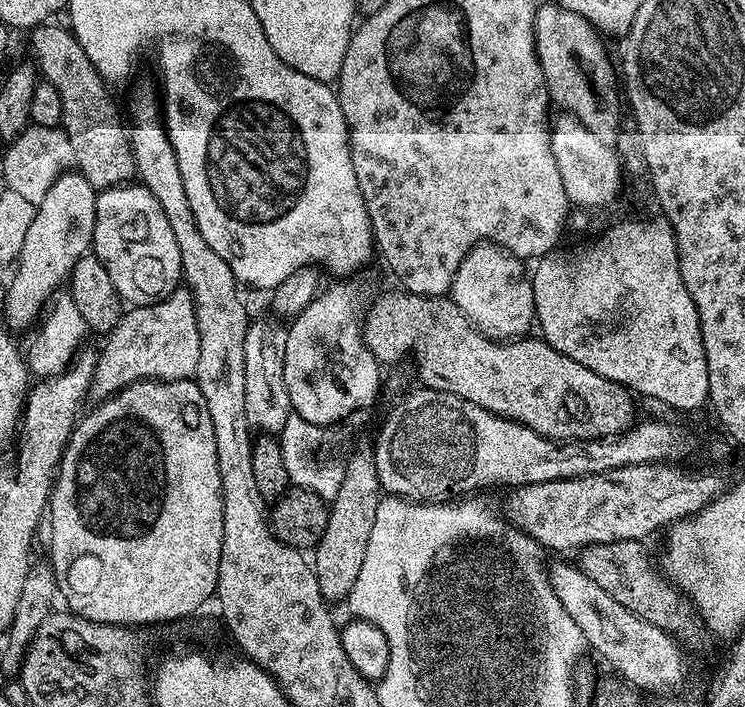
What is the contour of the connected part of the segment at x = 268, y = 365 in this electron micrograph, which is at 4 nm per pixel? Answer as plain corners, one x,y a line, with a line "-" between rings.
253,319
246,330
246,418
253,429
264,434
279,434
294,414
284,377
288,330
276,320

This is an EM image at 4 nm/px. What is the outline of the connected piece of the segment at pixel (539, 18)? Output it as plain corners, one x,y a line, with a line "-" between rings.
559,2
541,3
534,18
534,42
536,57
542,66
544,86
553,105
561,104
563,111
572,115
580,123
584,123
594,134
607,137
620,124
620,104
622,108
622,88
618,83
618,68
612,65
608,52
604,49
605,41
601,33
592,24
578,14
566,10

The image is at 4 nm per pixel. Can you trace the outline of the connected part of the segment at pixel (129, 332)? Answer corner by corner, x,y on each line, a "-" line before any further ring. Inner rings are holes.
181,286
174,294
157,304
142,304
132,306
121,315
116,327
107,333
108,345
99,349
96,369
92,379
91,395
97,401
104,401
114,392
120,392
139,380
191,380
198,370
198,352
200,350
200,334
198,332
198,318
196,317
196,303
187,287

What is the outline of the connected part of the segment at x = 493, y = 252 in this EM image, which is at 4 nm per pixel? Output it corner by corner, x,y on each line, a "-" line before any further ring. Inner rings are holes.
487,242
476,244
454,274
450,298
482,335
501,342
527,337
536,324
536,307
532,281
524,268
522,261
505,248

